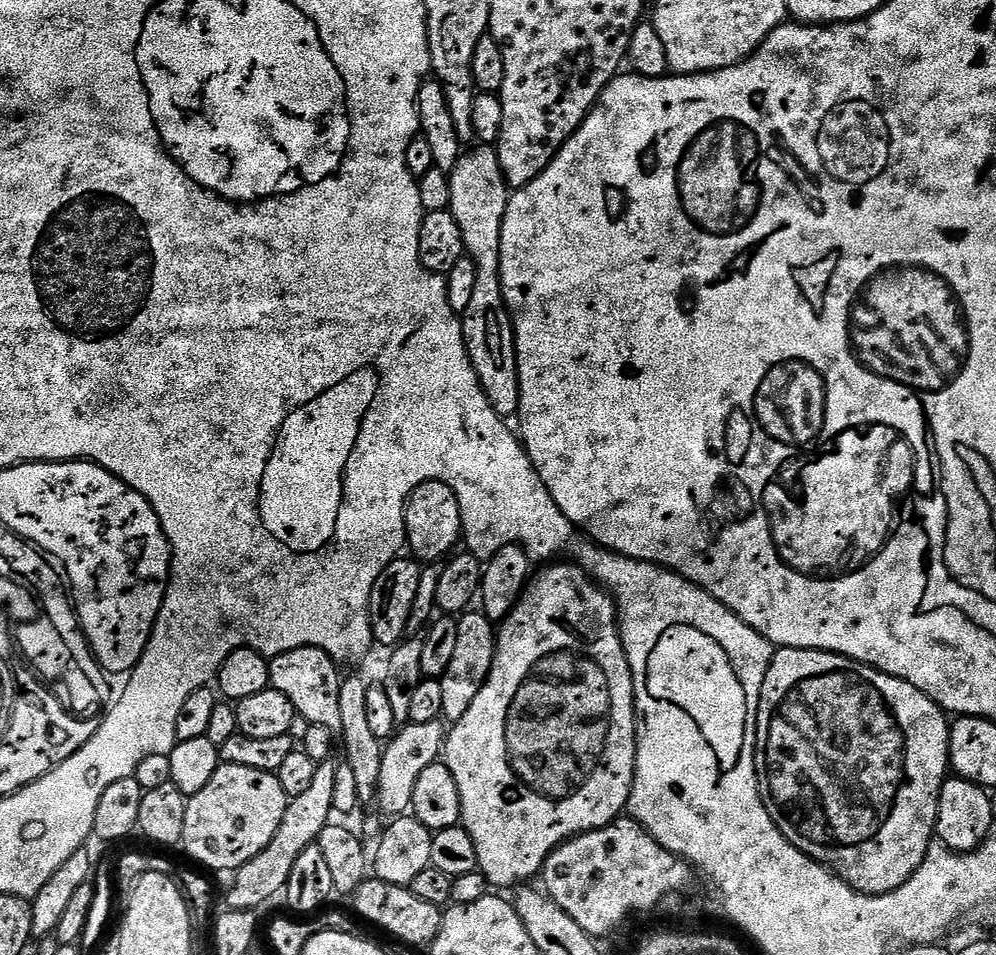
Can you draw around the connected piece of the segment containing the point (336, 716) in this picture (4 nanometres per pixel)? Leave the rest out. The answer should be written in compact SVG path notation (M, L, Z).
M299 648L286 654L278 654L268 661L268 679L271 687L276 688L294 706L296 714L309 720L310 724L326 726L333 734L343 733L342 710L338 706L340 685L342 683L341 669L335 660L317 648Z

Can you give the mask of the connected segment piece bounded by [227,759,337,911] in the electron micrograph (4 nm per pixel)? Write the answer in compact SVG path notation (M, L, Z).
M324 760L316 765L313 781L305 789L305 793L298 794L298 797L289 800L285 814L282 816L282 823L274 838L248 863L238 868L233 875L234 887L228 894L227 904L235 911L251 911L258 908L258 905L268 901L274 894L279 895L289 880L291 867L295 859L306 846L315 843L322 830L329 824L334 812L334 775L337 774L337 763L331 760Z

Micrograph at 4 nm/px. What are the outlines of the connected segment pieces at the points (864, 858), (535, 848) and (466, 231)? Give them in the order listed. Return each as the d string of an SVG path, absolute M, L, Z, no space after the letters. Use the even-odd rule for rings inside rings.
M777 647L772 661L766 670L766 678L760 687L760 705L758 706L757 729L762 730L762 742L756 745L756 773L760 783L760 796L769 814L776 817L780 833L800 851L813 860L819 860L835 875L841 876L852 888L868 895L892 892L905 884L922 866L928 853L928 847L936 836L936 819L940 805L940 791L950 776L948 755L950 754L949 717L944 709L931 700L918 686L906 682L897 676L886 674L872 668L869 664L860 664L848 656L839 656L837 652L823 652L821 648L782 648Z
M552 562L544 568L540 573L533 575L529 579L524 593L520 596L520 601L516 603L511 614L502 621L498 628L496 637L496 657L492 663L490 674L486 678L486 682L482 686L482 690L478 690L478 698L474 698L474 702L470 702L470 710L466 710L466 714L462 714L460 720L455 721L451 725L450 731L447 733L444 741L444 751L442 753L442 763L448 767L450 774L454 774L454 782L458 782L458 798L462 802L462 810L460 811L460 824L468 831L470 838L474 838L474 850L478 850L478 868L487 878L489 885L500 888L515 889L517 886L523 885L531 876L539 877L541 875L546 858L550 853L564 843L566 840L572 839L574 836L580 836L583 832L592 832L595 828L604 828L607 824L611 824L627 809L628 799L632 793L632 783L634 782L634 770L636 769L636 734L638 731L638 721L636 718L636 695L634 694L634 678L632 677L632 667L628 661L628 655L624 649L624 643L620 637L620 626L618 623L618 605L611 592L605 590L601 585L597 584L579 563L560 564L564 562Z
M479 145L476 149L465 151L455 164L455 170L449 173L451 178L451 206L449 211L454 214L455 221L461 227L465 253L475 262L475 278L473 297L470 305L462 313L464 341L467 344L468 357L475 368L476 376L484 388L491 406L505 420L515 417L520 410L520 383L517 374L516 337L513 334L512 320L505 306L501 292L501 228L505 218L506 206L510 189L501 172L500 160L495 147Z

